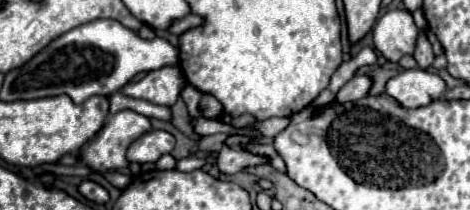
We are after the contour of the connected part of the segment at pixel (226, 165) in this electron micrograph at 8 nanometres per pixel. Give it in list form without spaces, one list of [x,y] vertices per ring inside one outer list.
[[[227,146],[221,148],[219,158],[217,158],[217,166],[219,166],[221,174],[237,174],[245,166],[255,166],[255,164],[263,164],[263,162],[267,162],[267,158],[255,156],[245,150],[231,150]]]

